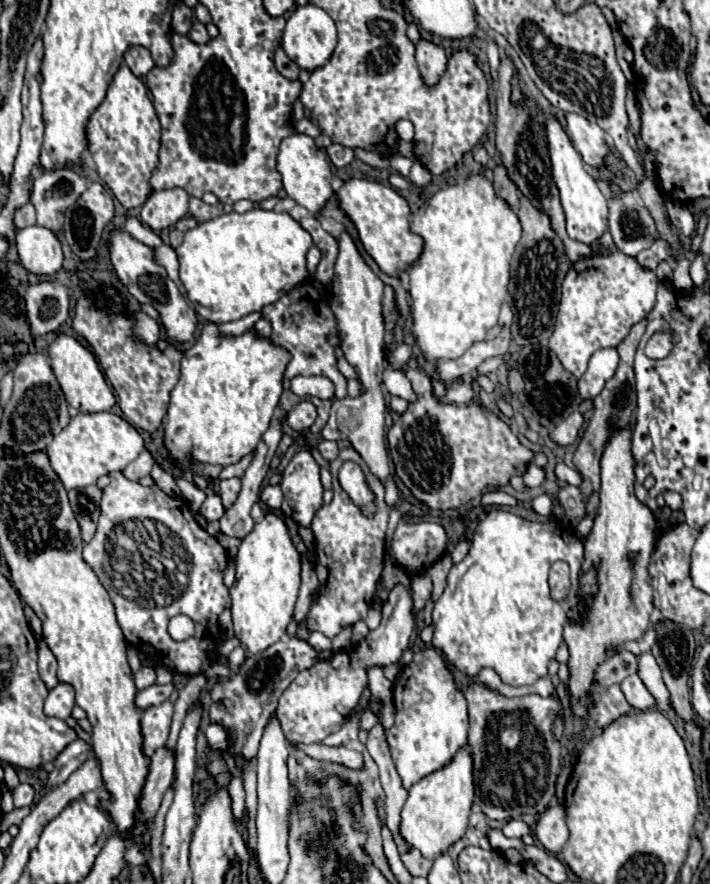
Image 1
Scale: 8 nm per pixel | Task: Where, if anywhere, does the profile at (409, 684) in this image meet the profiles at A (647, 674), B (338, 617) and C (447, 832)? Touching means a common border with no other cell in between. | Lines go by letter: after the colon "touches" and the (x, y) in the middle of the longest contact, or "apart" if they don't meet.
A: apart
B: apart
C: touches (439, 768)

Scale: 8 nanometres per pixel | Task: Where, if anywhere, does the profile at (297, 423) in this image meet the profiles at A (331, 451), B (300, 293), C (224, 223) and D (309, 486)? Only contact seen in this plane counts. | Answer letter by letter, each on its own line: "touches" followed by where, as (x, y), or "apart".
A: apart
B: touches (295, 405)
C: apart
D: apart

